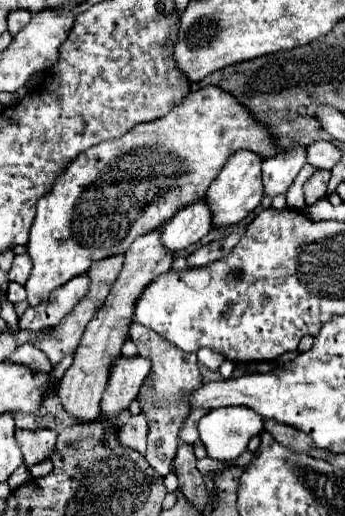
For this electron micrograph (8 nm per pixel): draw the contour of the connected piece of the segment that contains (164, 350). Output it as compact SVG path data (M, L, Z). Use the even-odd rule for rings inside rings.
M132 325L130 327L130 337L136 343L138 353L144 355L144 357L148 357L152 361L152 373L154 373L152 387L154 389L142 389L142 393L138 395L138 401L142 405L142 411L150 419L146 459L148 459L148 463L154 467L154 471L160 477L166 477L170 473L170 461L174 459L176 449L180 447L178 431L180 431L184 419L190 413L190 407L184 401L180 401L178 393L180 391L188 393L188 391L192 391L192 389L196 389L196 387L202 385L196 353L184 353L184 351L180 351L178 347L174 347L172 343L168 343L160 335L156 335L152 329L142 327L142 325Z

